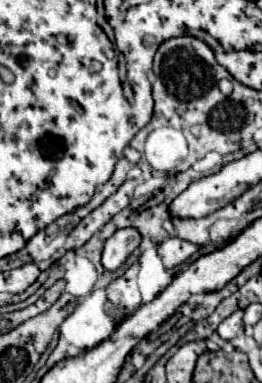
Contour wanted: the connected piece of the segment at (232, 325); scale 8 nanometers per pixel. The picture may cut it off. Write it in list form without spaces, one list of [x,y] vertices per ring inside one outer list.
[[[242,309],[234,311],[230,317],[226,317],[226,319],[218,325],[216,333],[218,333],[222,339],[234,339],[238,333],[244,331],[244,327],[242,327],[242,315],[244,315]]]

